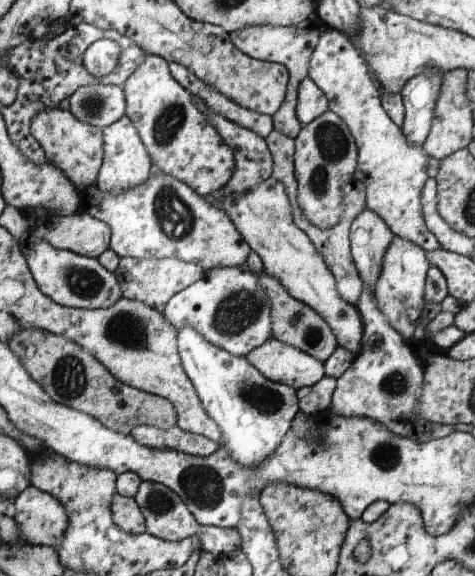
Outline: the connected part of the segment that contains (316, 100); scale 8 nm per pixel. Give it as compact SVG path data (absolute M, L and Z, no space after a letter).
M308 76L302 80L298 88L297 115L303 126L321 116L328 108L329 100L326 93L322 91Z

